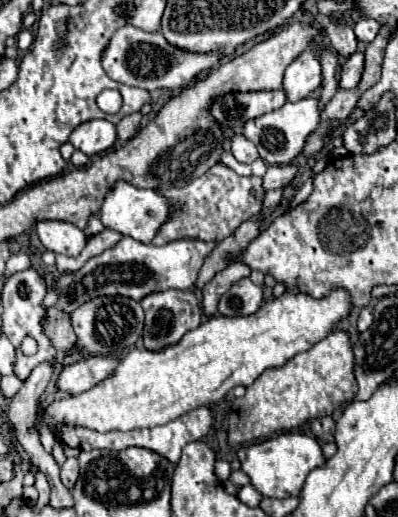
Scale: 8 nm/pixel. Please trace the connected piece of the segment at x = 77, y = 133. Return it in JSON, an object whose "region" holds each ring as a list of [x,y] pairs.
{"region":[[[88,120],[76,126],[70,134],[70,142],[76,150],[86,156],[100,154],[114,146],[116,142],[116,126],[108,120]]]}

